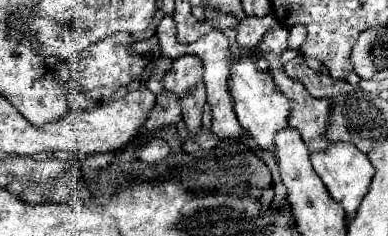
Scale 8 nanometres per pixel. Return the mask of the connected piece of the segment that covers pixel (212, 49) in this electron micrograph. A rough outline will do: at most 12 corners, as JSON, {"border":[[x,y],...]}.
{"border":[[213,28],[183,48],[205,66],[213,134],[245,134],[233,112],[227,76],[229,38]]}

